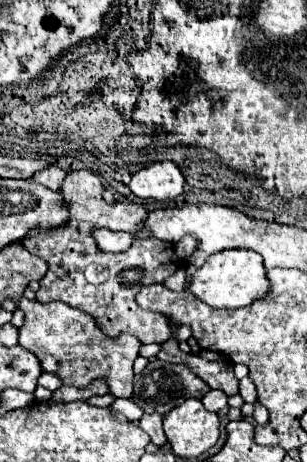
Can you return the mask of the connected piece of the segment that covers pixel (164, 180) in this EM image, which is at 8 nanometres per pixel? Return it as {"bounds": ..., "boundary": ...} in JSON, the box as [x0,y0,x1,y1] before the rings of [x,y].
{"bounds":[129,161,183,201],"boundary":[[[173,161],[153,163],[151,167],[137,171],[129,181],[129,189],[135,197],[155,201],[173,201],[183,193],[183,187],[183,173]]]}

